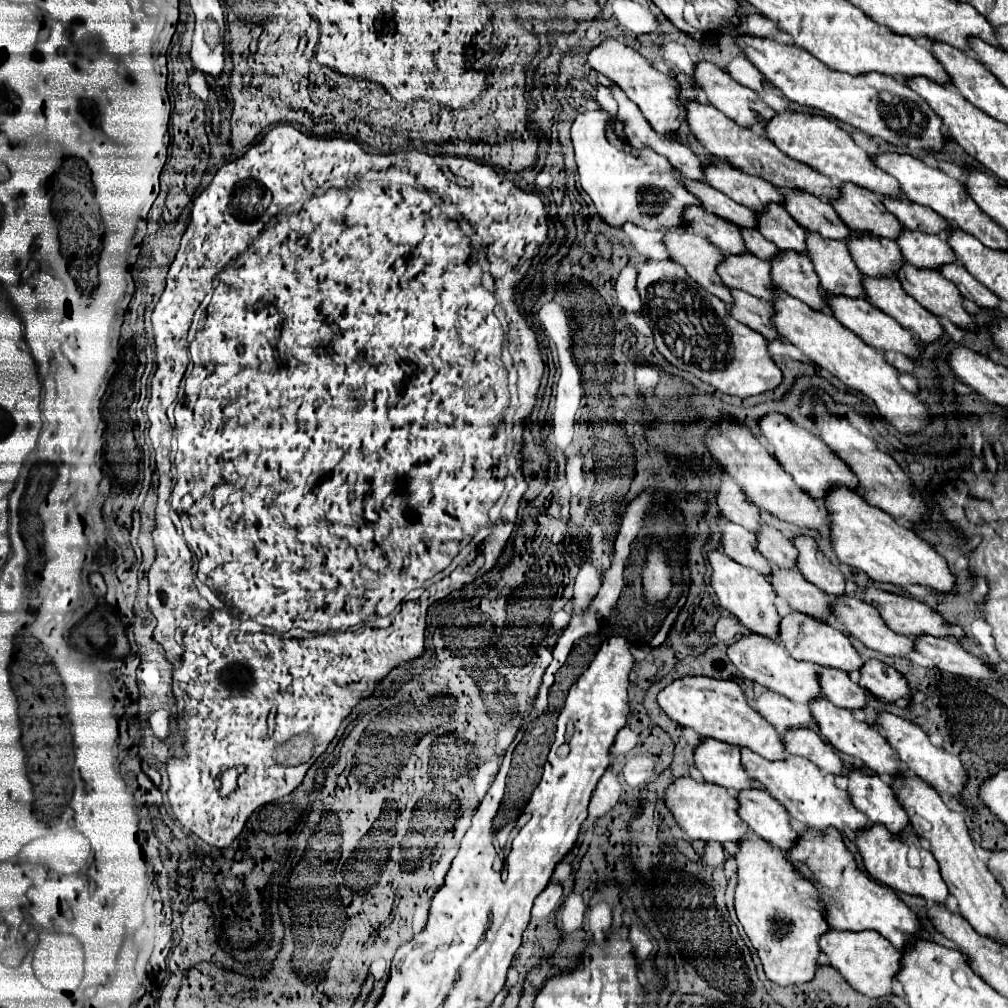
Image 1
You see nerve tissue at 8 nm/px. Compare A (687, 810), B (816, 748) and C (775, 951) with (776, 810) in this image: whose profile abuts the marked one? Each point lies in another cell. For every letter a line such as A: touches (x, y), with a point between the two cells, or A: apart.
A: touches (738, 814)
B: apart
C: touches (767, 841)

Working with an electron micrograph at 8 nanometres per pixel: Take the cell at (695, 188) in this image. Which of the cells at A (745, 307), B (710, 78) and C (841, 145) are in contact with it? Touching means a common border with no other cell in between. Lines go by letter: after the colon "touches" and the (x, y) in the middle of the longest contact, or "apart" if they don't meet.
A: apart
B: apart
C: apart

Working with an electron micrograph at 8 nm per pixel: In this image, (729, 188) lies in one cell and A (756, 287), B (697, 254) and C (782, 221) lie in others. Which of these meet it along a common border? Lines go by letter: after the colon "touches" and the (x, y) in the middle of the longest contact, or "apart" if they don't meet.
A: apart
B: apart
C: touches (766, 204)

